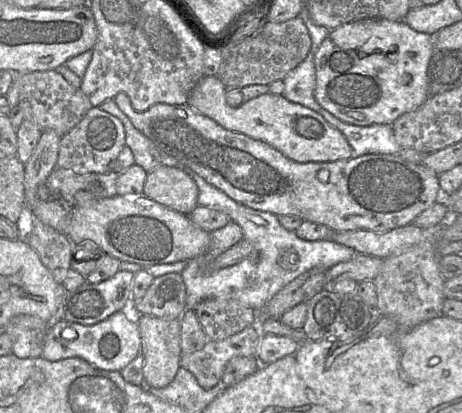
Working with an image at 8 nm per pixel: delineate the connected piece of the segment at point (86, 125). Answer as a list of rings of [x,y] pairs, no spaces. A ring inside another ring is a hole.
[[[92,107],[67,134],[61,137],[57,166],[76,174],[112,172],[117,158],[126,145],[125,129],[114,115]]]

